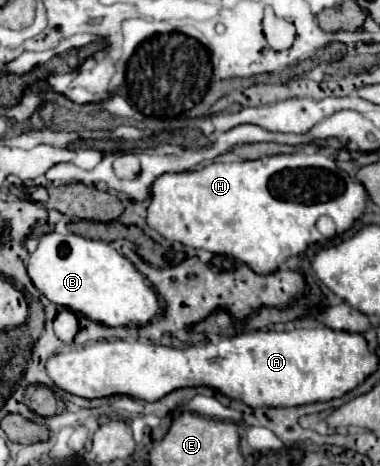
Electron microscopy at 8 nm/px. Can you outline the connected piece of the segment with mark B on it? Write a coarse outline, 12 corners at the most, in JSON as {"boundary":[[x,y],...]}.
{"boundary":[[45,233],[37,291],[101,325],[147,325],[163,303],[105,241]]}

